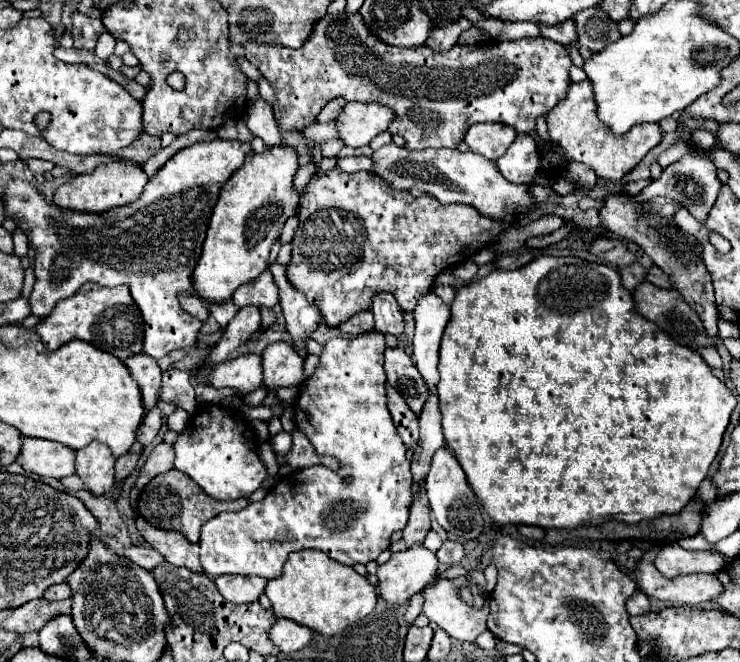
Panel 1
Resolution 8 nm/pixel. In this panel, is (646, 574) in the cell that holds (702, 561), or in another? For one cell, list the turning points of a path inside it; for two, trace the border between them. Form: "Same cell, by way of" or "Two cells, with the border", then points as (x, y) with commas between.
Two cells, with the border (660, 547), (660, 551), (654, 558), (654, 566), (667, 577), (691, 573), (717, 573)

